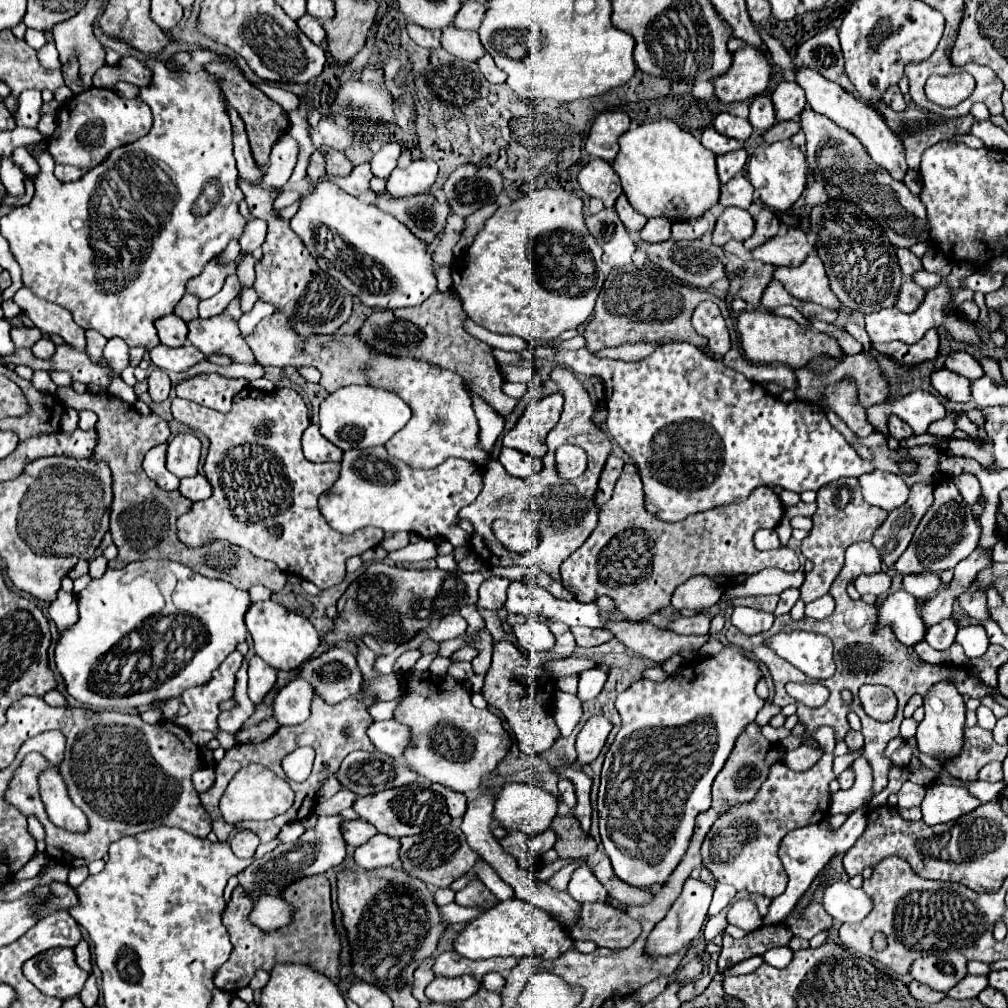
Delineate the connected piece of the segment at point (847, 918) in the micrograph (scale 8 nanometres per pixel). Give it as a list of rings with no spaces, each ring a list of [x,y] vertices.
[[[833,882],[823,894],[823,906],[837,924],[845,924],[861,922],[871,910],[871,900],[865,896],[863,888],[853,888],[847,882]]]

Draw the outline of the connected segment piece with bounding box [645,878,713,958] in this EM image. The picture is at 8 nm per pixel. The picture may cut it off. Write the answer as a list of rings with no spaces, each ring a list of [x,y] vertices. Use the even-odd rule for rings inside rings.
[[[695,878],[685,880],[685,886],[681,890],[681,896],[669,908],[667,916],[647,936],[645,956],[649,956],[649,958],[661,958],[661,956],[671,956],[671,954],[679,952],[681,948],[685,948],[701,932],[701,926],[707,920],[707,910],[709,910],[711,896],[713,896],[713,890],[705,882],[695,880]]]

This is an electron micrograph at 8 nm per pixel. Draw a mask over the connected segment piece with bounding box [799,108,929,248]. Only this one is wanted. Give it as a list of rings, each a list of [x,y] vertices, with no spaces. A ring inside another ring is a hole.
[[[805,108],[799,118],[801,118],[801,130],[807,136],[807,152],[805,152],[807,164],[809,164],[811,172],[813,172],[813,176],[817,180],[825,182],[825,190],[827,190],[831,200],[845,200],[845,202],[857,204],[867,216],[873,216],[873,220],[877,220],[877,224],[881,224],[881,228],[885,228],[885,234],[889,236],[891,244],[909,248],[919,240],[929,240],[929,224],[927,224],[925,206],[921,204],[921,200],[917,196],[913,196],[903,182],[893,180],[889,176],[889,172],[885,172],[885,168],[881,168],[879,164],[873,164],[871,156],[865,152],[865,146],[851,132],[843,130],[833,120],[813,112],[811,108]]]

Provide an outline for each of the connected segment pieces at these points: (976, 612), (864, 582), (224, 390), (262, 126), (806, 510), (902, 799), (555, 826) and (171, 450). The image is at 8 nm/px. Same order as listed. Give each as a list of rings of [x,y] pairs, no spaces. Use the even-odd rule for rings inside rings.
[[[977,590],[973,594],[963,593],[958,597],[961,608],[973,616],[987,620],[989,618],[989,608],[987,608],[987,597],[983,590]]]
[[[885,572],[879,574],[871,574],[871,576],[859,576],[855,580],[855,588],[857,592],[863,594],[873,594],[873,596],[881,596],[883,592],[887,592],[891,586],[891,578]]]
[[[217,372],[197,374],[177,384],[177,396],[213,408],[217,412],[229,412],[231,400],[247,386],[245,378],[227,378]]]
[[[211,62],[211,64],[205,64],[203,66],[205,70],[209,70],[209,74],[223,74],[223,94],[227,98],[227,104],[233,106],[241,120],[245,122],[245,128],[247,128],[247,136],[249,136],[249,144],[251,144],[251,152],[253,152],[253,158],[257,160],[257,164],[261,166],[267,166],[269,164],[269,152],[273,148],[273,144],[279,140],[279,136],[283,136],[289,128],[289,120],[287,120],[287,114],[285,110],[275,104],[273,100],[269,100],[263,92],[259,92],[257,88],[253,88],[247,78],[243,76],[241,70],[237,70],[239,66],[235,62]]]
[[[799,502],[799,504],[795,504],[795,506],[785,508],[785,516],[787,516],[789,520],[791,520],[791,518],[795,518],[795,516],[813,516],[813,514],[815,514],[815,510],[817,510],[817,506],[815,506],[815,504]]]
[[[905,782],[899,790],[899,806],[901,808],[915,808],[921,804],[921,800],[925,798],[925,786],[913,784],[913,782]]]
[[[573,814],[557,816],[551,822],[551,830],[557,834],[555,850],[557,850],[559,858],[565,858],[565,860],[587,858],[587,856],[593,856],[597,850],[595,840],[581,830],[581,826]]]
[[[193,432],[177,434],[167,448],[167,470],[179,478],[195,476],[201,454],[201,442]]]

